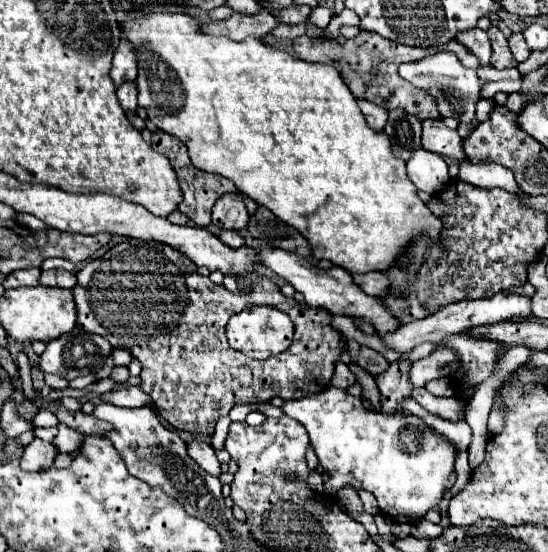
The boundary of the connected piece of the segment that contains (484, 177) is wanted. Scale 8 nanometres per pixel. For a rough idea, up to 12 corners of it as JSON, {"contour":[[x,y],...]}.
{"contour":[[461,162],[459,178],[479,188],[523,194],[501,164]]}

